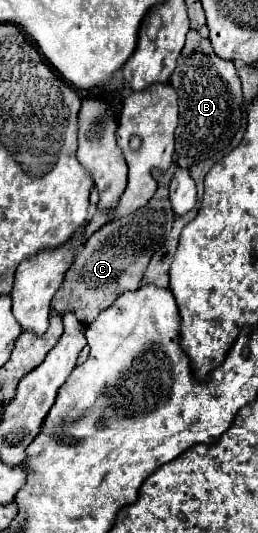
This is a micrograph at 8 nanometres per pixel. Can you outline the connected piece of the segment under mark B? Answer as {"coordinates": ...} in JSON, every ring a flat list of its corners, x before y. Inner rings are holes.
{"coordinates":[[188,31,186,45,180,53,170,85,176,89,180,99,180,123,176,127,176,161,180,167,190,167,216,155,230,143,230,139,238,131,242,121,240,77,232,61,218,59,208,39,202,39,196,31]]}

